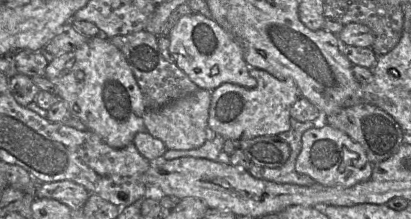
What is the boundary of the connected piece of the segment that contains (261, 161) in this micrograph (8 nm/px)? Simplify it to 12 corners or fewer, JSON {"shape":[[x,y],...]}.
{"shape":[[278,135],[237,141],[252,163],[278,168],[290,147]]}

